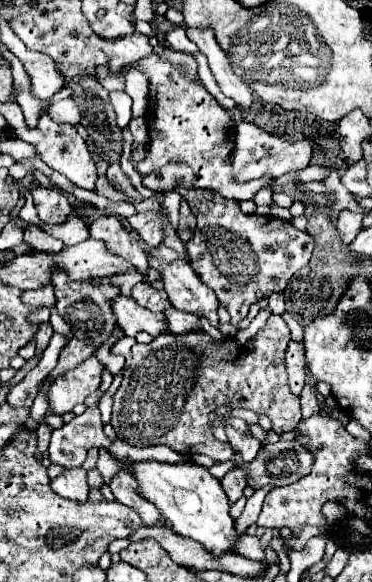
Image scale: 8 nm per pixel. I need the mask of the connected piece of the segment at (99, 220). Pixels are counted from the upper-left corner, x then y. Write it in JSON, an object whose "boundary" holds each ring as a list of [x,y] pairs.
{"boundary":[[[100,215],[100,217],[96,217],[92,221],[92,225],[90,225],[90,235],[94,239],[106,241],[108,249],[112,253],[126,257],[142,275],[146,275],[150,271],[140,239],[122,225],[120,217],[116,217],[116,215]]]}

